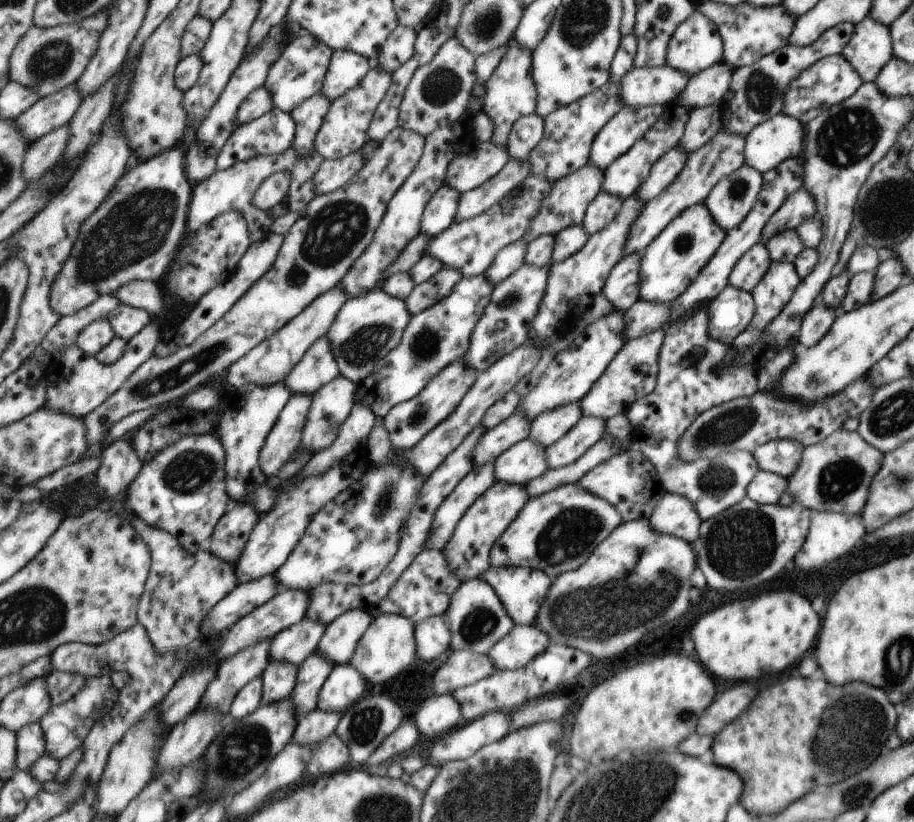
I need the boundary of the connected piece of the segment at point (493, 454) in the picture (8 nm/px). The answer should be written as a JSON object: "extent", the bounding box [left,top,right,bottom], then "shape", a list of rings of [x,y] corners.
{"extent":[474,410,531,466],"shape":[[[515,410],[513,415],[502,420],[497,426],[487,429],[475,447],[474,464],[481,466],[485,462],[492,462],[504,450],[526,439],[529,436],[529,424],[531,420],[527,420],[521,410]]]}

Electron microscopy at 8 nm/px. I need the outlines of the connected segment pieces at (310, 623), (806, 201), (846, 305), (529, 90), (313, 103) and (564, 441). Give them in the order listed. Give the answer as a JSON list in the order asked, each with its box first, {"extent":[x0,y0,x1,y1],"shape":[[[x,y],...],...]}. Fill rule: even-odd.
[{"extent":[271,617,328,666],"shape":[[[305,617],[291,628],[283,630],[271,644],[271,661],[281,660],[299,666],[319,648],[327,627],[328,624],[321,620]]]},{"extent":[759,187,816,244],"shape":[[[805,187],[797,188],[793,194],[787,196],[786,202],[770,216],[769,222],[762,228],[759,244],[764,244],[782,230],[796,229],[804,220],[816,217],[813,196]]]},{"extent":[838,272,875,313],"shape":[[[859,272],[850,275],[838,311],[846,313],[870,303],[873,298],[873,284],[875,284],[875,272]]]},{"extent":[480,42,536,148],"shape":[[[511,42],[485,81],[486,95],[483,96],[480,110],[493,122],[491,142],[501,148],[506,146],[513,124],[522,116],[530,115],[535,110],[536,90],[531,74],[531,53],[529,48],[523,48]]]},{"extent":[291,92,331,156],"shape":[[[323,92],[311,96],[309,100],[301,102],[291,114],[298,124],[295,150],[299,156],[309,156],[315,152],[315,138],[325,122],[330,111],[331,100],[323,96]]]},{"extent":[544,417,605,469],"shape":[[[582,417],[565,435],[544,448],[547,469],[561,468],[575,462],[590,446],[593,446],[605,430],[601,418]]]}]

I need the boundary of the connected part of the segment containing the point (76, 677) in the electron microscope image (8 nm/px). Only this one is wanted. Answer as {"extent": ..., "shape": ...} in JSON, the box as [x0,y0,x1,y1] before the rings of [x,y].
{"extent":[46,670,87,706],"shape":[[[53,670],[46,677],[51,695],[51,706],[61,706],[73,700],[87,686],[87,677],[79,672]]]}

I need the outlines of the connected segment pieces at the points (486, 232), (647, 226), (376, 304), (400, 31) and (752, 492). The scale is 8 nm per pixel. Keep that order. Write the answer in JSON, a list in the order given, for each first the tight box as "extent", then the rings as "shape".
[{"extent":[425,175,554,277],"shape":[[[528,175],[500,201],[473,218],[454,221],[438,235],[431,237],[425,246],[425,255],[435,256],[443,266],[459,270],[463,277],[482,275],[489,268],[495,254],[510,242],[520,240],[527,232],[529,222],[539,210],[539,202],[547,196],[554,182],[541,176]]]},{"extent":[623,130,744,256],"shape":[[[723,130],[718,131],[709,143],[689,152],[684,167],[674,182],[665,191],[659,192],[654,199],[646,202],[641,214],[637,216],[637,220],[631,224],[629,236],[625,240],[623,256],[633,254],[633,252],[641,252],[685,208],[694,204],[704,204],[705,197],[719,182],[719,179],[731,174],[744,164],[743,149],[744,136]]]},{"extent":[328,288,410,385],"shape":[[[380,288],[347,300],[328,332],[341,374],[356,385],[367,381],[375,364],[389,355],[401,342],[410,319],[405,302],[389,296]]]},{"extent":[372,25,418,72],"shape":[[[397,25],[381,47],[381,52],[372,62],[379,68],[392,72],[407,62],[414,53],[414,42],[418,27]]]},{"extent":[746,471,787,505],"shape":[[[758,471],[758,474],[754,476],[749,484],[746,498],[761,505],[776,505],[787,487],[786,477],[769,471]]]}]

